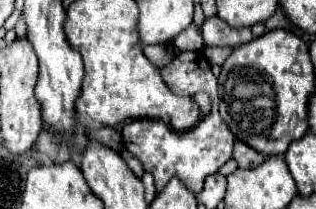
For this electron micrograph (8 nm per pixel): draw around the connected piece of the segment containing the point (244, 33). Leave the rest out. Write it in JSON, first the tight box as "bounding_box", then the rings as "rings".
{"bounding_box":[202,17,252,47],"rings":[[[208,17],[202,23],[202,37],[204,37],[204,45],[208,47],[238,47],[246,41],[252,39],[252,31],[250,27],[228,27],[224,21],[220,21],[218,17]]]}

